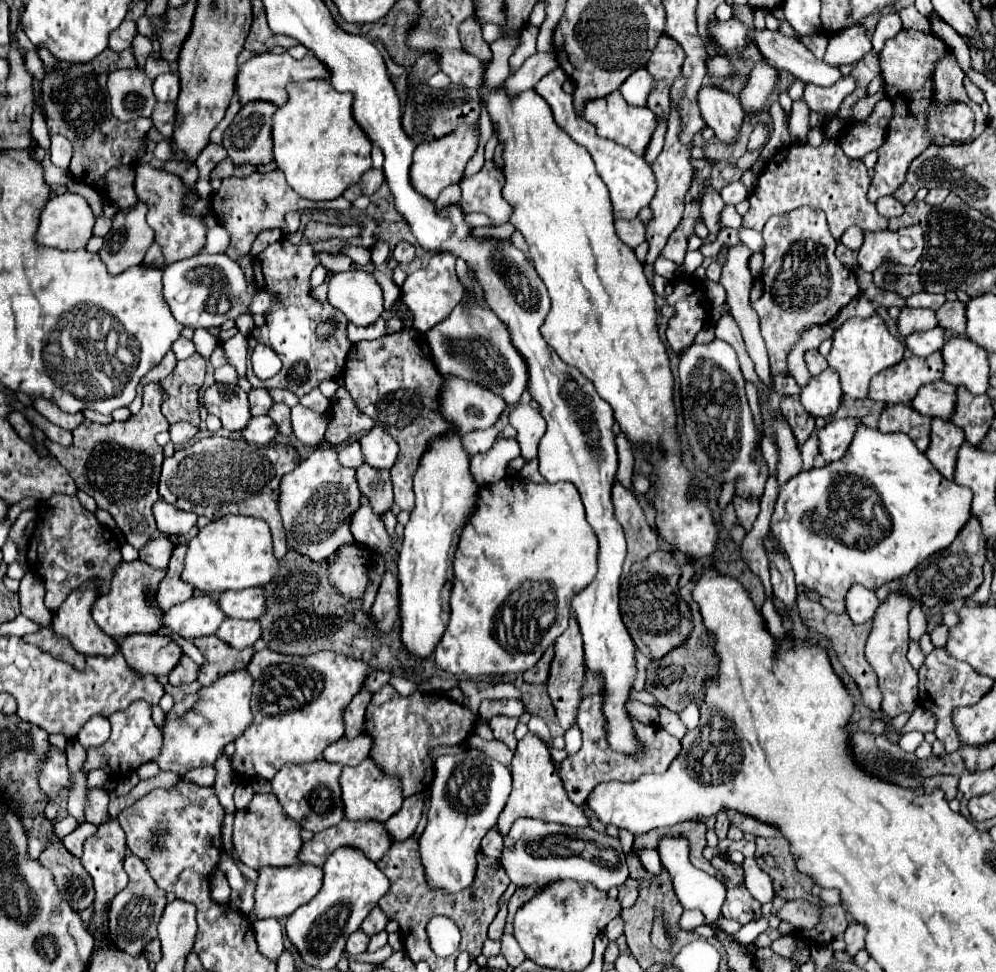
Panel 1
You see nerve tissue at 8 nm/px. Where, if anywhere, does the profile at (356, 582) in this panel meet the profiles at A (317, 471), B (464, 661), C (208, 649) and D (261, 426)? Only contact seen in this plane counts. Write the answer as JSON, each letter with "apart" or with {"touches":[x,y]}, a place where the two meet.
{"A":{"touches":[340,547]},"B":"apart","C":"apart","D":"apart"}

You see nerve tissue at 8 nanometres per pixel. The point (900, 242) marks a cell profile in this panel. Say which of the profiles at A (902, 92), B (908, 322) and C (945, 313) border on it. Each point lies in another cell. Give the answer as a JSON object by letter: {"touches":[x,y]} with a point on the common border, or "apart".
{"A":"apart","B":"apart","C":"apart"}

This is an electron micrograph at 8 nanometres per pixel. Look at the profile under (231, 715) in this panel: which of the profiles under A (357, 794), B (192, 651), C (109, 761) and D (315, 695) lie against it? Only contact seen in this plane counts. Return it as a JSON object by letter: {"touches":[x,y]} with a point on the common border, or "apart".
{"A":"apart","B":"apart","C":{"touches":[160,745]},"D":{"touches":[249,702]}}

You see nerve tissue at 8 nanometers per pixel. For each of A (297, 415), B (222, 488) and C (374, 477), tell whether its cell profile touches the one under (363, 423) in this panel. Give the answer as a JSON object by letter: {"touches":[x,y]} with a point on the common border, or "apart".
{"A":{"touches":[327,426]},"B":"apart","C":"apart"}

